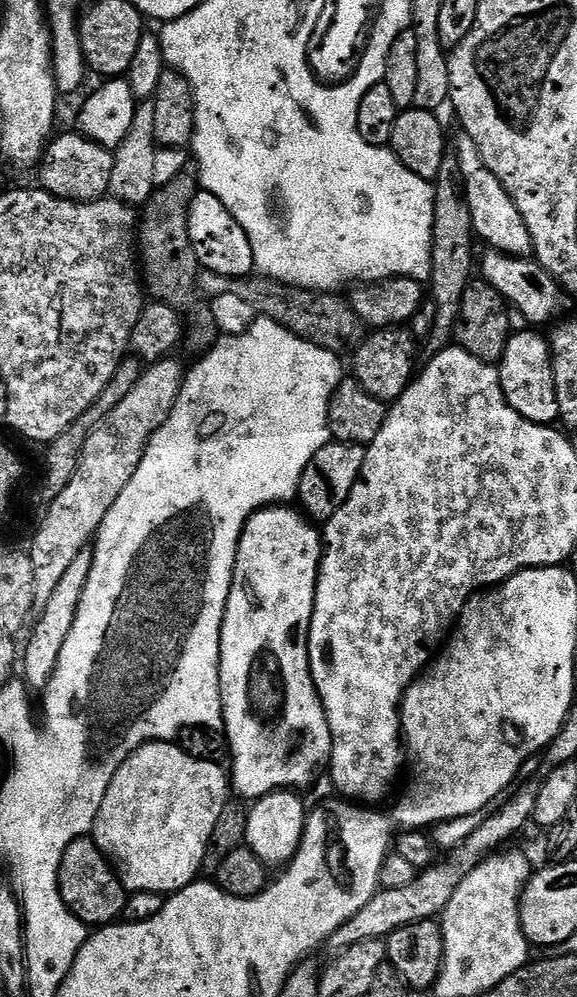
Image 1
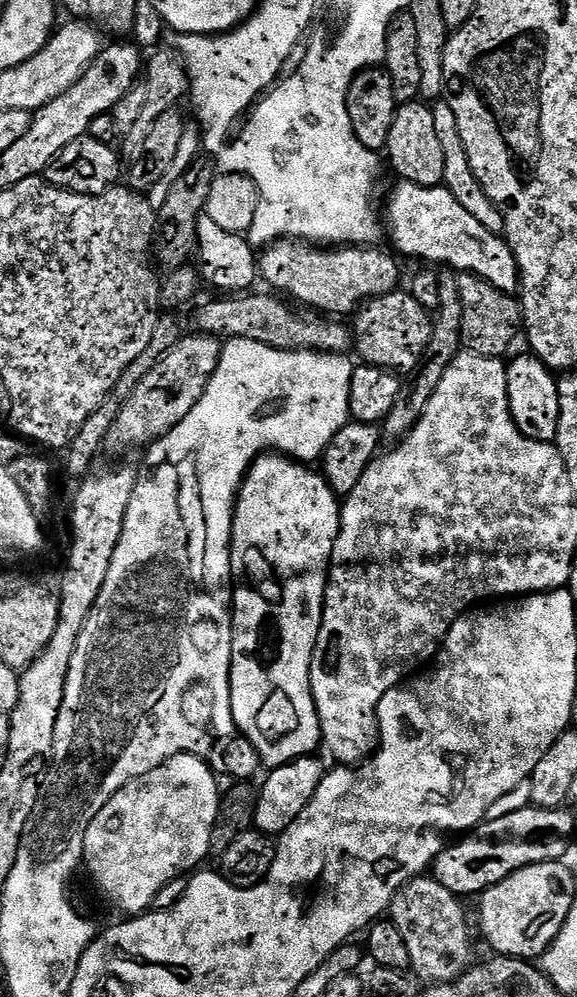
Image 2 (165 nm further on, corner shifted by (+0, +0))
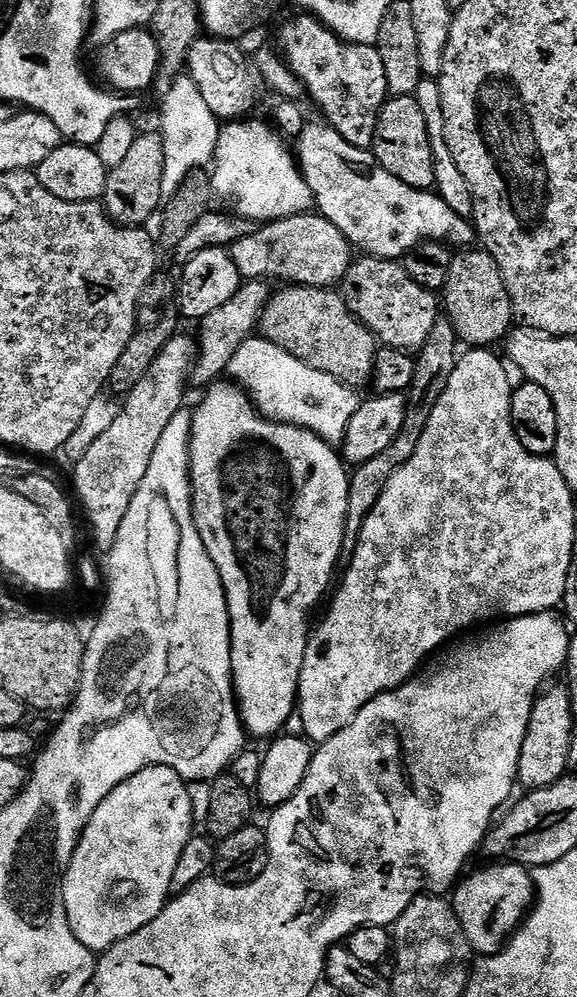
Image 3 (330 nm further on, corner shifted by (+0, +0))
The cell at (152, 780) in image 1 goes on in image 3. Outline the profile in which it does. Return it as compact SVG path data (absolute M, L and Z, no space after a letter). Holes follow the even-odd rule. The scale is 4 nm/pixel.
M152 764L119 784L100 803L98 810L94 810L64 875L64 905L70 930L74 930L74 938L91 952L107 952L162 914L170 899L174 866L178 866L186 842L194 835L192 823L196 812L192 809L192 792L188 788L191 788L189 781L183 780L178 770L165 764Z

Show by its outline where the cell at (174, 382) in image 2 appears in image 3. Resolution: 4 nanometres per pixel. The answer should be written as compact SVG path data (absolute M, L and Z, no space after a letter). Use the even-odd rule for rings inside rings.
M250 280L241 283L238 294L234 294L234 298L230 298L230 302L226 302L226 306L218 306L218 310L214 310L214 314L206 314L206 318L199 321L200 336L198 335L196 359L192 365L190 377L193 385L211 386L227 373L234 354L238 354L240 347L253 339L260 322L260 315L264 312L265 304L268 303L269 295L270 288L265 281Z

